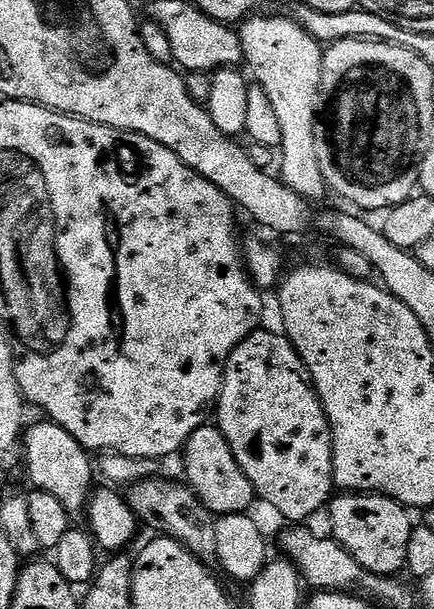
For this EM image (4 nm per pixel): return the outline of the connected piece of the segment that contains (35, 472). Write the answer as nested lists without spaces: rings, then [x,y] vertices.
[[[41,419],[34,426],[27,428],[24,433],[24,445],[26,441],[26,473],[30,476],[33,488],[40,493],[56,495],[60,499],[60,504],[64,506],[64,511],[72,515],[82,515],[86,512],[88,498],[95,484],[96,465],[92,460],[88,450],[64,427],[60,427],[56,422],[49,419]]]

